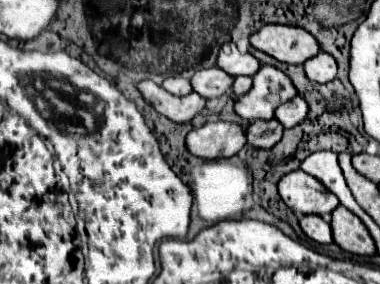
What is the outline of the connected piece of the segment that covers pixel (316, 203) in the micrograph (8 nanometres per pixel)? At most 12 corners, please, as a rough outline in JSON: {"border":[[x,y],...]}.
{"border":[[302,170],[278,182],[296,214],[328,218],[340,204]]}

